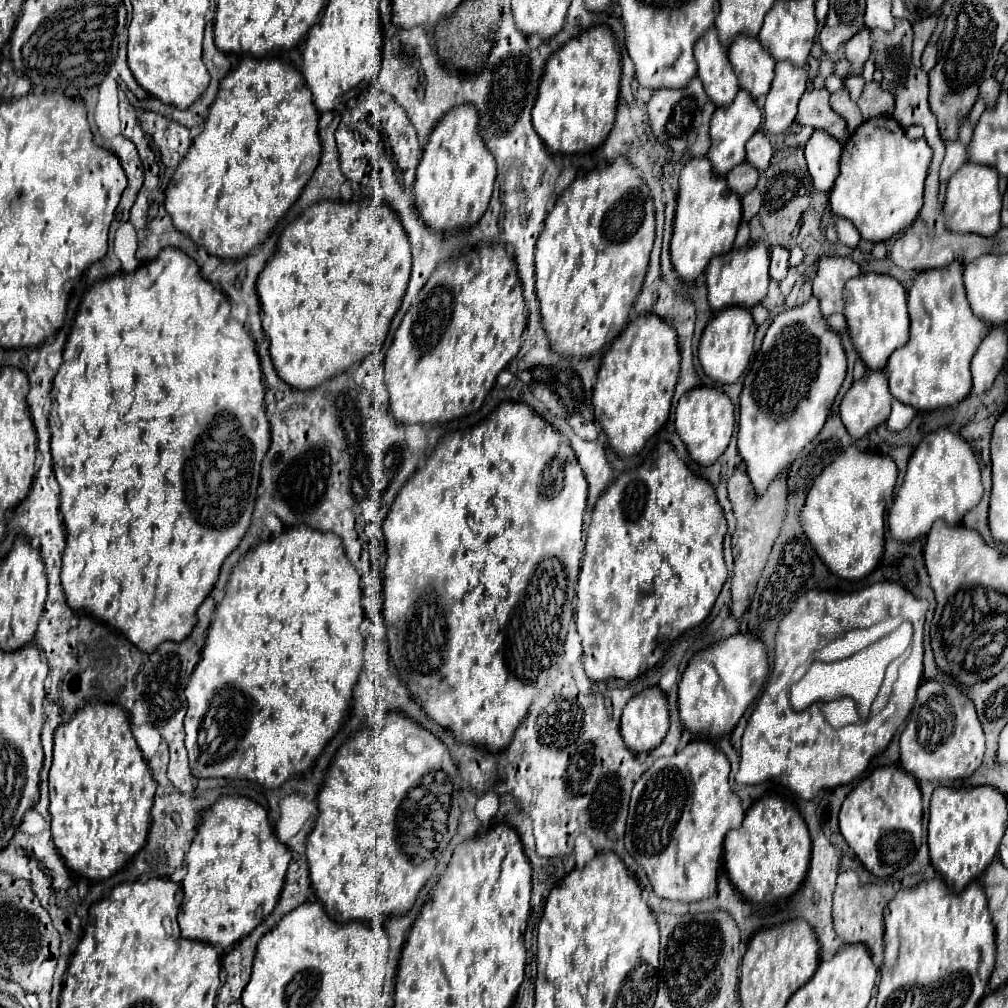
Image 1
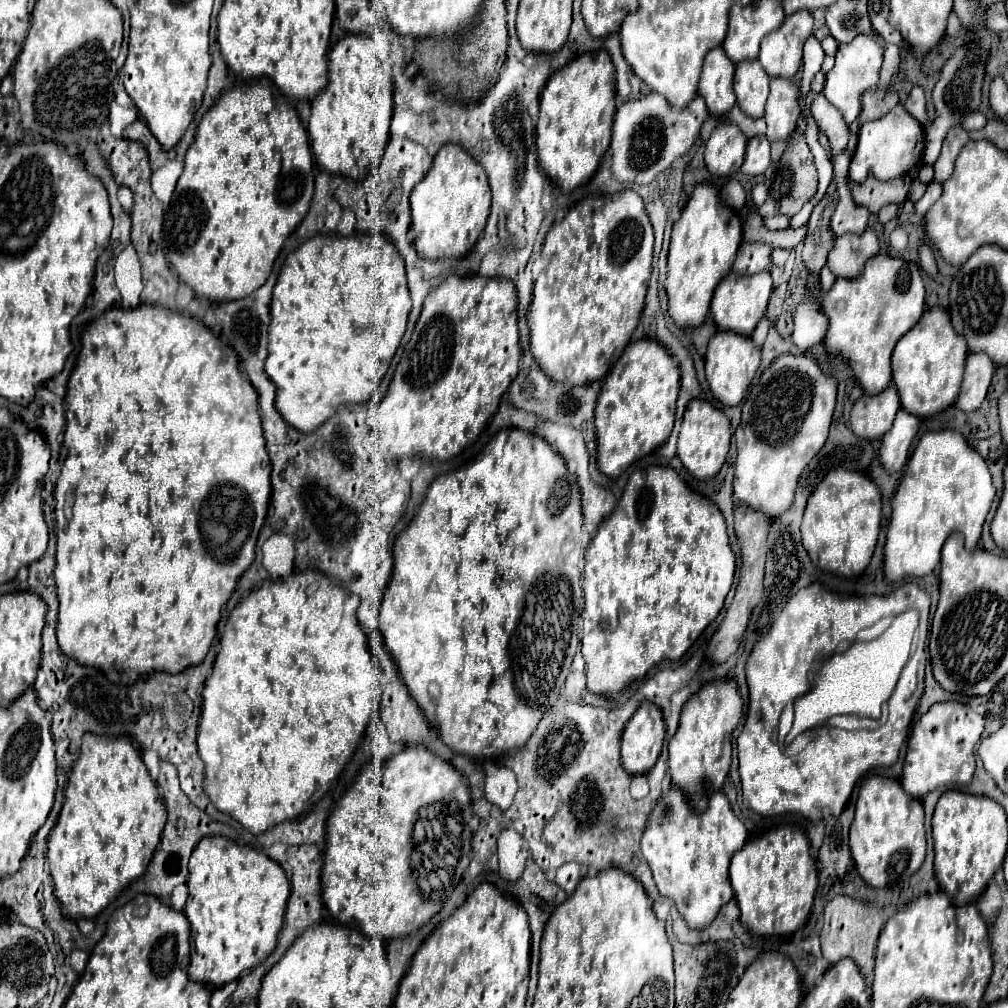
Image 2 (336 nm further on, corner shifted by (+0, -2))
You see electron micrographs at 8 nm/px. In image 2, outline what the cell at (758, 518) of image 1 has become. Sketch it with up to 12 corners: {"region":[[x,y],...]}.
{"region":[[734,510],[742,570],[724,622],[706,648],[726,662],[764,596],[770,518]]}

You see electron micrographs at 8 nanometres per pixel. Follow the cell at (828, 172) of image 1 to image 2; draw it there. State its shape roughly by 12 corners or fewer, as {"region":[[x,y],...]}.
{"region":[[884,42],[840,44],[824,96],[852,124],[864,92],[878,90]]}

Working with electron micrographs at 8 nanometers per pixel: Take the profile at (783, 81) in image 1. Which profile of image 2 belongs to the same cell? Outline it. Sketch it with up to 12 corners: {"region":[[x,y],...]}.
{"region":[[770,80],[766,137],[786,140],[800,116],[798,84]]}

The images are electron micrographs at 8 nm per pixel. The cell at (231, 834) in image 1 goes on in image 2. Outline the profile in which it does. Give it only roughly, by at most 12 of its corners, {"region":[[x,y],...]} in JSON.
{"region":[[208,836],[188,862],[190,980],[220,988],[276,946],[290,882]]}

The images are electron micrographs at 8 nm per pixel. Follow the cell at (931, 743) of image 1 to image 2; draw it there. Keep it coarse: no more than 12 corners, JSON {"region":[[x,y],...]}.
{"region":[[936,702],[912,728],[902,788],[968,784],[984,718]]}

